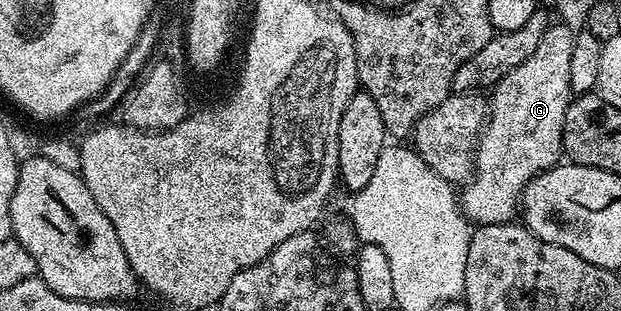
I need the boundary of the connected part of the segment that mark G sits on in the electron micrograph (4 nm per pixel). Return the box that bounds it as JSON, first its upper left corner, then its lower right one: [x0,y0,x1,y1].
[459,24,574,226]

